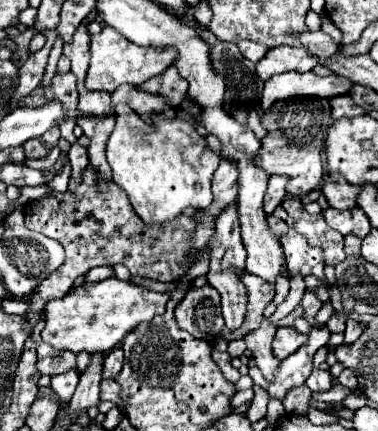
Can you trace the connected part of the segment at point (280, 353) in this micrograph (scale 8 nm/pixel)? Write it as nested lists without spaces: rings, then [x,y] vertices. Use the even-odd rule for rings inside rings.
[[[293,326],[287,328],[277,328],[275,340],[273,340],[273,354],[279,360],[285,360],[287,356],[291,356],[295,350],[299,350],[299,346],[303,346],[307,342],[305,334],[299,334]]]

